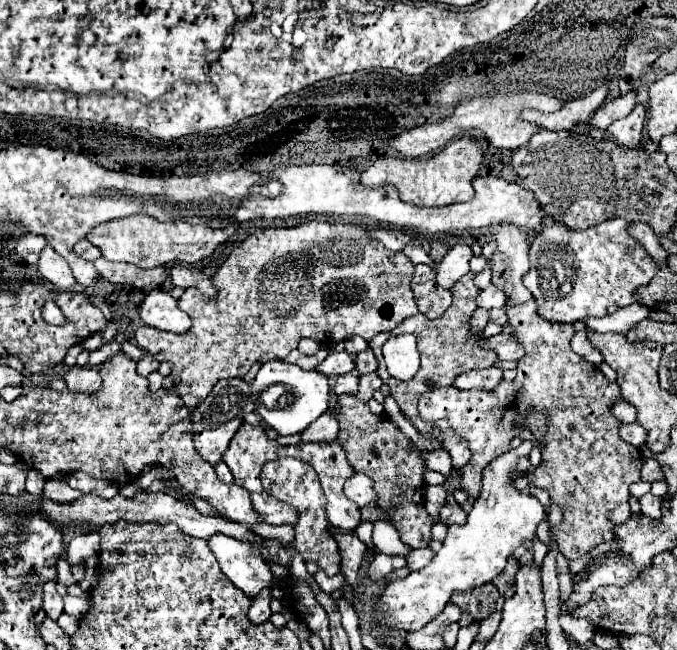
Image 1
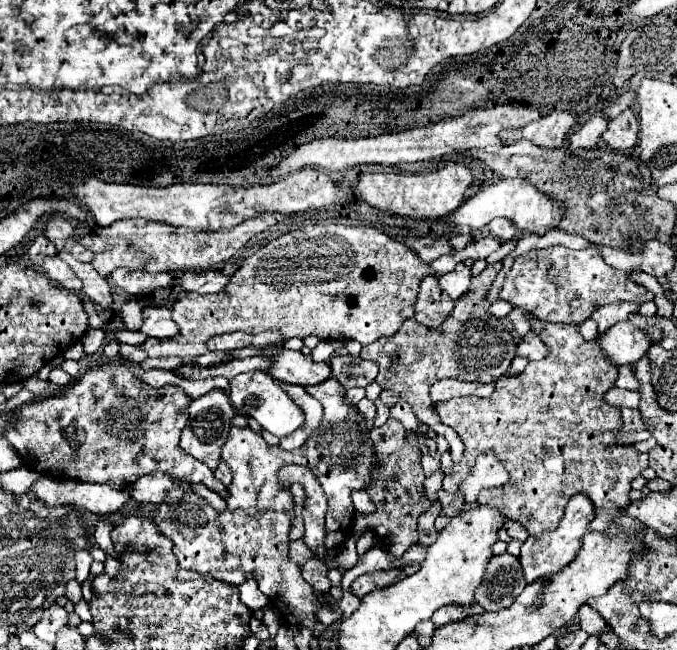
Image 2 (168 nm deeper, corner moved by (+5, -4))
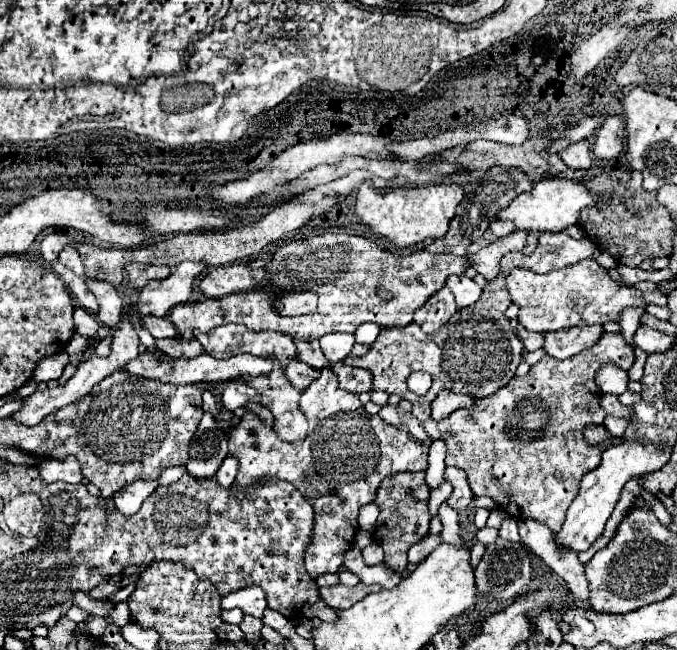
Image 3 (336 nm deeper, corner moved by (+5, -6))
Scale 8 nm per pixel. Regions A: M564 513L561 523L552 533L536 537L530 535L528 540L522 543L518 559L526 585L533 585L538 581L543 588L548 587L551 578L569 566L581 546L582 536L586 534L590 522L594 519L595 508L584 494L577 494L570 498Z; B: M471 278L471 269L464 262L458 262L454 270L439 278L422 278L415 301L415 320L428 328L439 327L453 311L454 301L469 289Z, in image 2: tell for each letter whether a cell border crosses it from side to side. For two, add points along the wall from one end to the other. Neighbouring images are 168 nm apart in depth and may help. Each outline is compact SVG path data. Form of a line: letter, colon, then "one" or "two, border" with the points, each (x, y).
A: one
B: two, border (438, 278), (438, 285), (453, 301)

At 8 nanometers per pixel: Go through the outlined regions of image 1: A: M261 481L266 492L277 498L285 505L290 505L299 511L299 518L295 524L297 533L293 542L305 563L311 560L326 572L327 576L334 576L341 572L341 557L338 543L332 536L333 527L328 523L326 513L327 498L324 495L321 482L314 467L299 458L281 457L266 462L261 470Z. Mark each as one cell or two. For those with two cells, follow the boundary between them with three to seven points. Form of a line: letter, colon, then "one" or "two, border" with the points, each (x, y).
A: one

